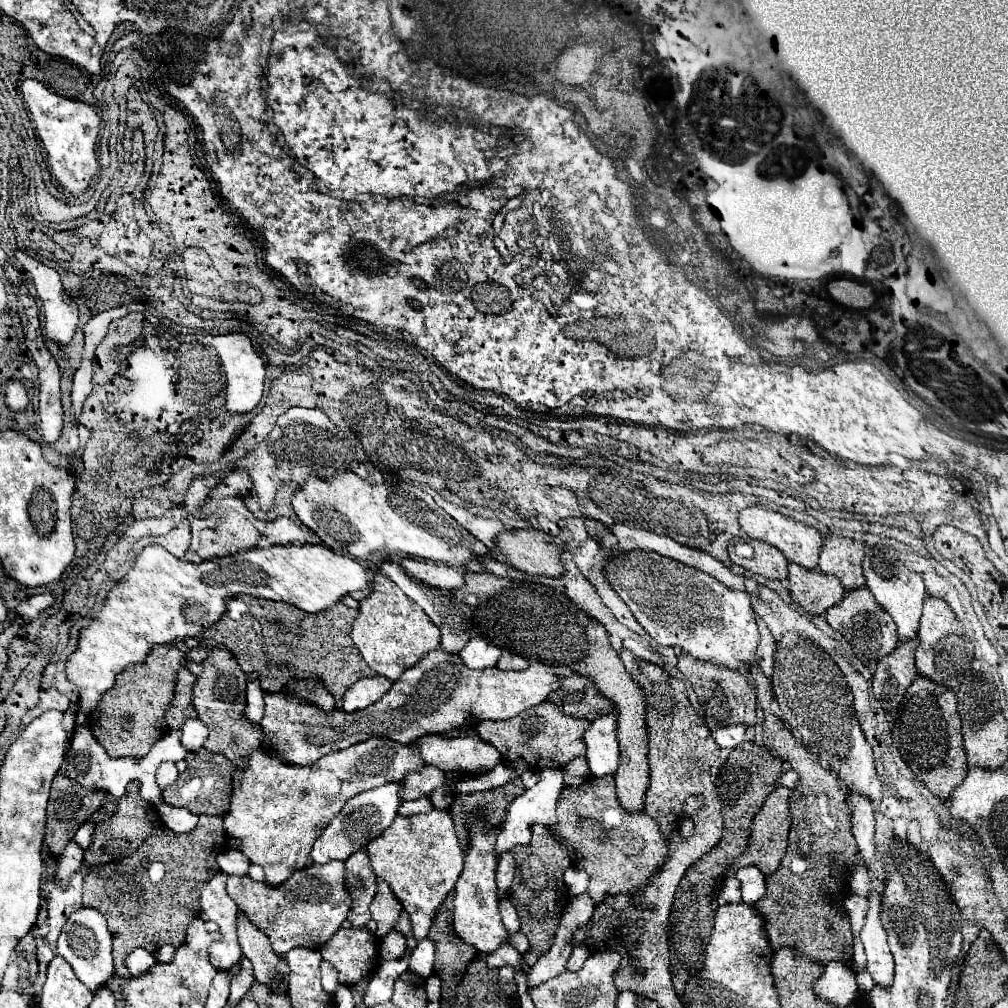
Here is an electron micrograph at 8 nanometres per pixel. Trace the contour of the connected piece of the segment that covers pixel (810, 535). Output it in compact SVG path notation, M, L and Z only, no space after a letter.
M751 505L751 507L741 509L739 511L739 523L749 537L765 541L765 543L781 549L789 563L797 563L797 565L803 565L807 569L817 567L817 559L819 559L819 553L823 547L823 535L815 527L805 525L801 521L795 521L791 517L785 517L781 513L775 513L763 505Z

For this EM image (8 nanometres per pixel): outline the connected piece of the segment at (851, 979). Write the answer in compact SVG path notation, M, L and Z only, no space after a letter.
M829 962L825 968L825 975L815 985L817 985L815 987L817 995L823 1001L835 1003L839 1007L847 1007L849 1003L853 1003L853 999L857 995L855 975L847 969L846 964L841 962Z

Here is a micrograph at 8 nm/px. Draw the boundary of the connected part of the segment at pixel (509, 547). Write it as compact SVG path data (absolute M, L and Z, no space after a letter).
M539 529L501 531L495 537L495 547L523 573L547 577L561 577L565 573L563 563L559 561L559 551L563 551L563 547L555 537Z

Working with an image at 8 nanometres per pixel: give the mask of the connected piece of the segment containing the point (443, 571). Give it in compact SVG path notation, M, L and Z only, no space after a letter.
M405 557L401 559L401 567L405 569L407 575L437 587L437 589L459 589L465 585L465 567L453 567L453 565L435 565L435 561L427 559L415 559L415 557Z

